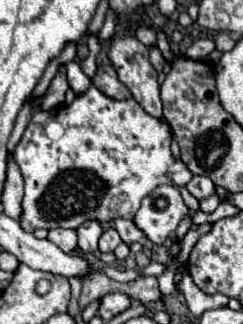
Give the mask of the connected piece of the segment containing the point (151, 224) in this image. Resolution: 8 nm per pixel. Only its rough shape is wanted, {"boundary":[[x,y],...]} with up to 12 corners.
{"boundary":[[175,185],[141,201],[135,223],[165,243],[189,209]]}

